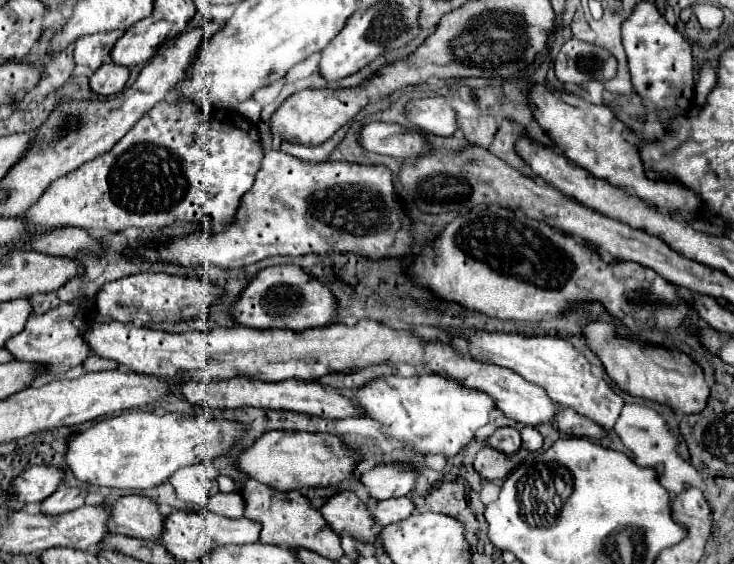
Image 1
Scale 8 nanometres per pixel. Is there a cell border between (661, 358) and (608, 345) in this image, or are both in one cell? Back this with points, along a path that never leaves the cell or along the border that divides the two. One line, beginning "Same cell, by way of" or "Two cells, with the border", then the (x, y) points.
Same cell, by way of (635, 363)

